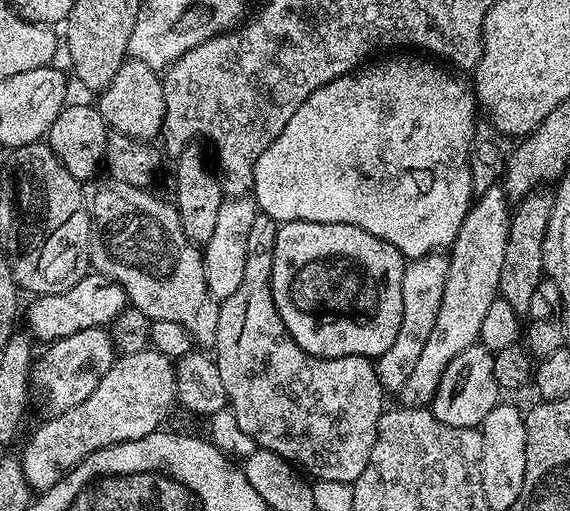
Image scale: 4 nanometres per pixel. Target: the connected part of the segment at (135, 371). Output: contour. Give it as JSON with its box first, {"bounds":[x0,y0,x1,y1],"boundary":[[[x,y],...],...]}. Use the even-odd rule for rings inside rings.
{"bounds":[20,349,178,493],"boundary":[[[146,349],[130,355],[118,354],[103,375],[99,385],[91,395],[75,408],[58,411],[30,437],[25,443],[25,452],[20,452],[21,468],[27,477],[30,488],[40,493],[51,489],[69,470],[79,465],[90,455],[104,447],[110,447],[123,441],[135,441],[147,437],[152,431],[160,431],[166,426],[165,418],[178,406],[175,389],[175,363],[155,349]]]}

